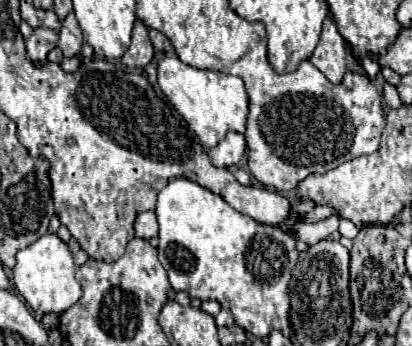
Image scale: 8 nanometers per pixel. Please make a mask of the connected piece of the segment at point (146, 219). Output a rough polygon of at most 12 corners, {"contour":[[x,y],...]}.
{"contour":[[141,212],[135,218],[135,236],[157,236],[155,212]]}

